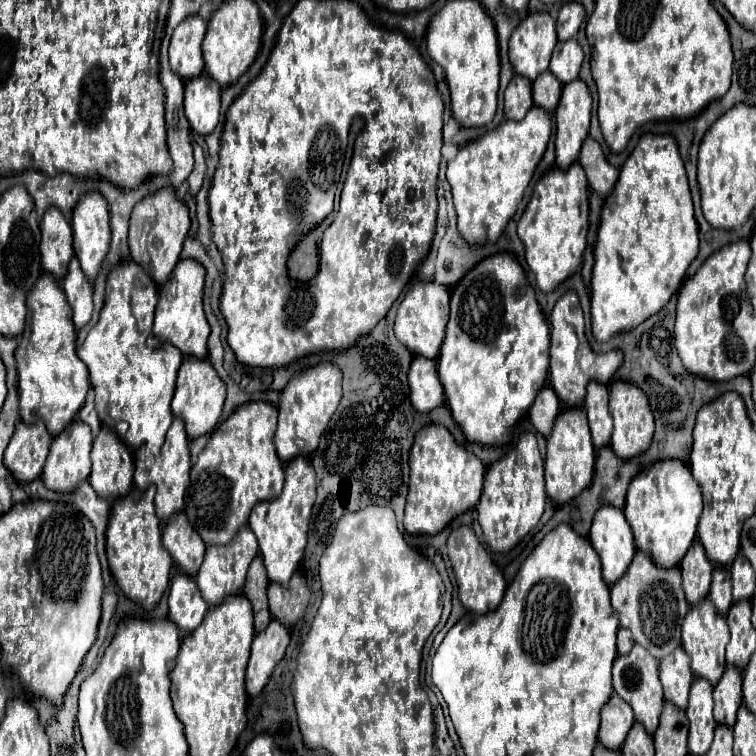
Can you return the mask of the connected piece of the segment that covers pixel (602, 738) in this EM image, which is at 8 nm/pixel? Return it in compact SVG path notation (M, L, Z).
M613 694L601 710L599 742L609 750L619 750L633 722L635 718L631 706L625 700L621 700L617 694Z

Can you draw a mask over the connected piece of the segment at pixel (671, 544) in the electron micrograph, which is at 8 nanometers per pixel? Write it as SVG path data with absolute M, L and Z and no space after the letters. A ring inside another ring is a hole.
M661 460L635 476L627 490L623 512L635 536L637 550L647 552L661 568L673 568L695 542L701 508L701 488L695 484L685 462Z

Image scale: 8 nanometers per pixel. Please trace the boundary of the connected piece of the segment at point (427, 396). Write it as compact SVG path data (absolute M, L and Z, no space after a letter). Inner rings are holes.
M415 356L409 368L409 400L419 412L431 412L443 404L445 396L437 376L435 360Z

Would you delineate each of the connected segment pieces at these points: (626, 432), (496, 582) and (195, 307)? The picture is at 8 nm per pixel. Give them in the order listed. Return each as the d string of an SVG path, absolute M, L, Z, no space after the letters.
M615 380L609 386L609 412L615 422L615 430L613 430L613 438L611 438L613 452L625 460L629 460L631 456L639 456L639 452L645 452L649 448L651 436L655 432L653 412L649 408L647 396L643 392L639 392L639 388L635 388L635 384Z
M461 526L457 530L451 530L449 540L447 540L447 554L455 572L455 580L459 584L459 600L467 610L485 614L495 610L505 594L505 578L501 570L493 564L485 548L479 544L475 532L469 526Z
M183 260L175 266L175 272L159 290L159 302L155 310L153 332L157 340L165 340L175 344L183 356L195 356L199 360L207 358L207 338L209 338L209 322L203 312L203 280L205 270L195 260Z

